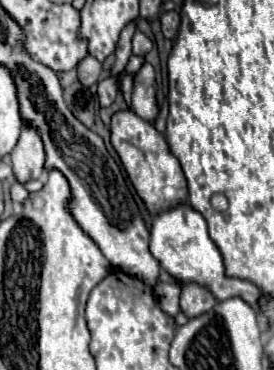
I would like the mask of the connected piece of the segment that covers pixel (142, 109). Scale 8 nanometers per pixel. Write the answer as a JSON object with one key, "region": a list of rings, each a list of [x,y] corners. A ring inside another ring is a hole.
{"region":[[[144,63],[140,71],[134,75],[134,91],[132,91],[132,109],[138,117],[146,121],[154,121],[158,117],[156,103],[156,75],[150,63]]]}

